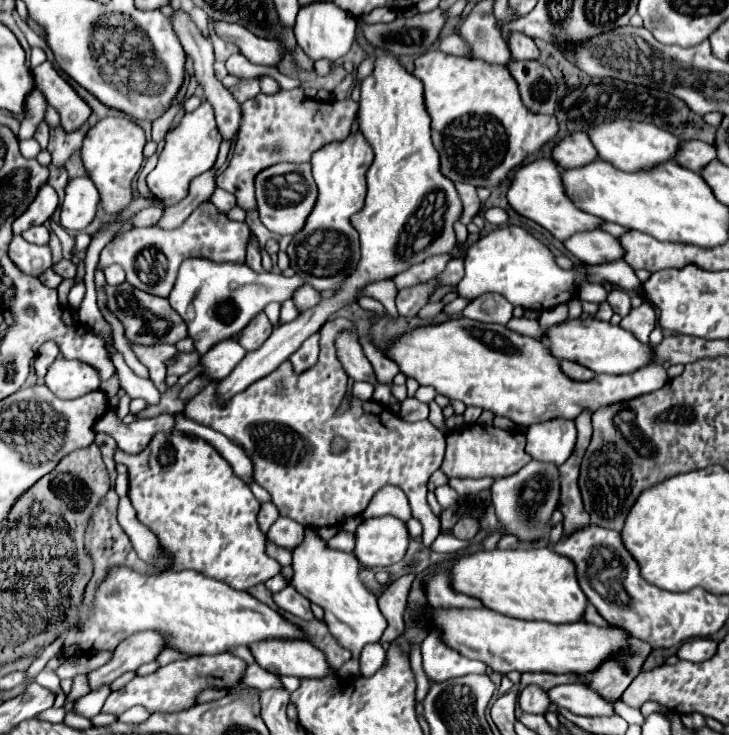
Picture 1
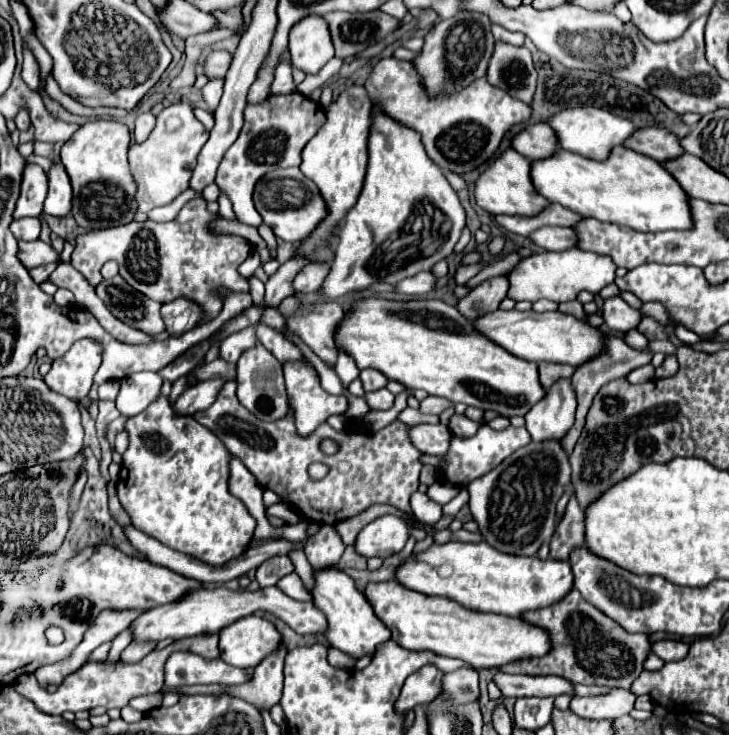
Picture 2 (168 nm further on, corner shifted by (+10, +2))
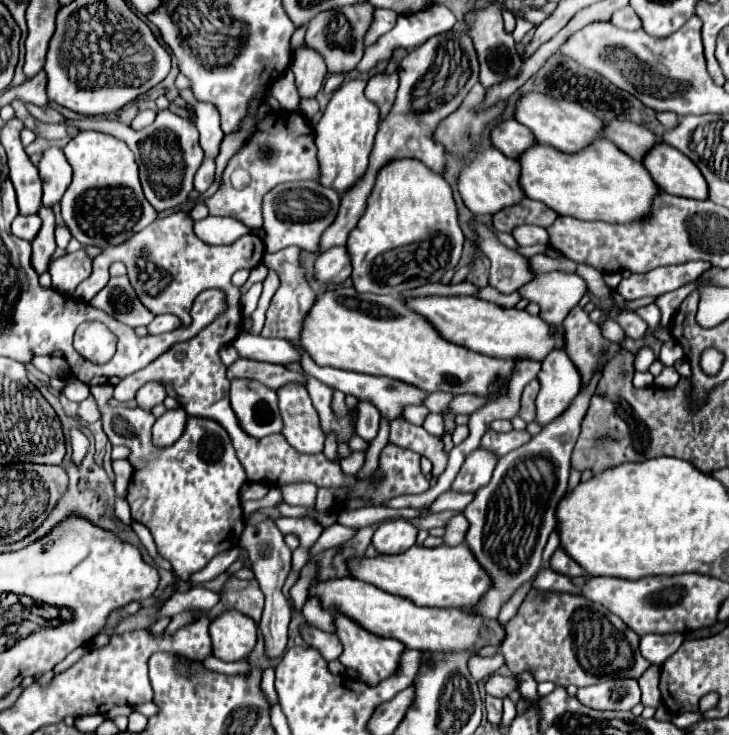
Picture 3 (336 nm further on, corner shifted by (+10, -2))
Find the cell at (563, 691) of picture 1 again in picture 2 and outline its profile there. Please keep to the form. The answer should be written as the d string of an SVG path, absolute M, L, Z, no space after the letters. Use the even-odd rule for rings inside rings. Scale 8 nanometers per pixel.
M498 672L494 676L496 686L500 688L502 696L536 696L536 698L558 698L562 694L576 696L574 684L562 676L514 676L506 672Z

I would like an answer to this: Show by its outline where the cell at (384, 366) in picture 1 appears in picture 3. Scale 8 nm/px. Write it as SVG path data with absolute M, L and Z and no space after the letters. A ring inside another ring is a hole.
M362 402L356 406L358 410L358 420L356 420L356 434L364 438L366 442L372 442L378 434L380 428L380 414L370 406L370 402Z

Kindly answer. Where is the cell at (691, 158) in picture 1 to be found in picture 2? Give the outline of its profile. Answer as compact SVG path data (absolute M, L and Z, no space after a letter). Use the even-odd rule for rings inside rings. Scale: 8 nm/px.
M662 128L638 130L638 134L634 134L634 138L630 138L630 144L626 144L626 146L630 150L650 156L658 162L668 162L668 160L674 160L684 154L680 140Z

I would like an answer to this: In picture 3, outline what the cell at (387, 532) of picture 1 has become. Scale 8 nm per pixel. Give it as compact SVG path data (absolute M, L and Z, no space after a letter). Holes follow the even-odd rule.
M386 520L374 532L372 544L380 554L396 554L406 552L416 544L418 528L410 520Z

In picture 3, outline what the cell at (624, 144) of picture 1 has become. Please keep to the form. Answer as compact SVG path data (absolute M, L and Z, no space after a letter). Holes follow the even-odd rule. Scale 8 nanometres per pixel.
M528 92L528 94L520 96L520 100L516 102L514 118L520 124L524 124L540 144L548 144L548 146L558 148L568 154L578 152L582 146L588 146L594 138L598 138L598 134L604 126L604 122L600 118L596 118L588 110L582 110L582 106L578 106L576 102L558 100L558 98L540 94L540 92Z

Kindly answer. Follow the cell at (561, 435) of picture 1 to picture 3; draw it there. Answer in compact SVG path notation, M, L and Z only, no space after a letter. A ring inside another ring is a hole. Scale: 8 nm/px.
M554 348L546 360L542 360L538 382L540 394L536 398L536 422L546 426L570 406L572 398L580 392L582 378L564 348Z

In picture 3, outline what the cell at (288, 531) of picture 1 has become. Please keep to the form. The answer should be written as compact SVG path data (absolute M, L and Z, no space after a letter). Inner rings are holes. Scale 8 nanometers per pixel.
M306 600L302 614L304 614L306 624L310 624L310 626L314 626L314 628L320 628L320 630L324 630L324 632L332 632L332 634L336 632L336 624L334 624L332 614L326 614L326 612L318 606L318 602Z

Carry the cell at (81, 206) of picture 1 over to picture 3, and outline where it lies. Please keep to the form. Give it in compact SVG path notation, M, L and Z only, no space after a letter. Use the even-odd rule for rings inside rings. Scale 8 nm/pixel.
M52 146L44 150L40 162L38 162L38 172L40 180L44 184L44 206L54 206L60 202L62 194L66 192L70 178L72 178L72 168L64 156L64 150L58 146Z

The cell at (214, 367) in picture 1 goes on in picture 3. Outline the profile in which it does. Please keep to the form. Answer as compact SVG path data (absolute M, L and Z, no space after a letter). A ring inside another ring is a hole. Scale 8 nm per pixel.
M242 332L234 340L234 348L242 358L248 360L282 364L282 366L300 362L300 352L290 340L274 340L274 338L262 338L262 336L252 336L248 332Z

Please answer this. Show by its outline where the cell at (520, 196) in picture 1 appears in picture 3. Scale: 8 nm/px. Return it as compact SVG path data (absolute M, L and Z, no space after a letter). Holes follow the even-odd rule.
M480 148L476 150L476 156L458 174L460 198L474 216L496 214L500 208L512 206L524 198L524 192L518 184L518 174L520 166L516 160L506 158L502 152L494 148Z

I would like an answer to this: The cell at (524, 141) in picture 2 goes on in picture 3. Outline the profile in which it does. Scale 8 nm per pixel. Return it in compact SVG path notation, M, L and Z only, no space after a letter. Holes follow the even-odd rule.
M504 120L490 130L490 144L508 158L518 158L534 142L536 140L530 130L526 130L516 120Z

